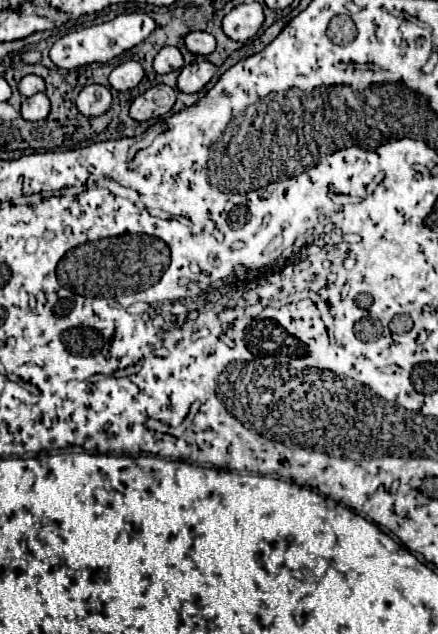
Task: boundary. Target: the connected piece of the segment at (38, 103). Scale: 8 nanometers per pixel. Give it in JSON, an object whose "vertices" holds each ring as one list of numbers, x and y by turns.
{"vertices":[[34,94,26,100,22,100,22,118,36,122,36,120,44,120,50,114,50,100,46,94]]}

